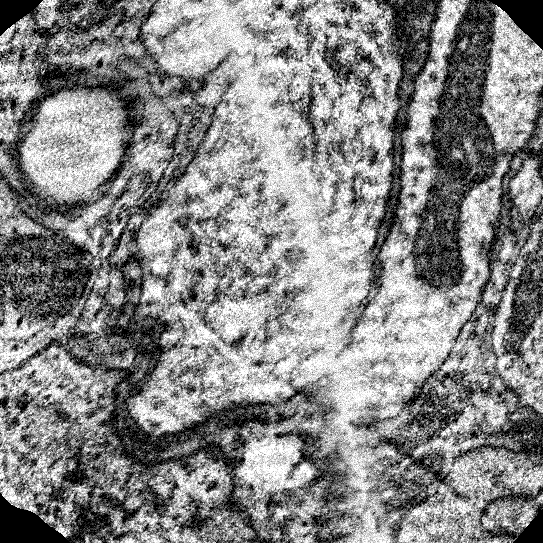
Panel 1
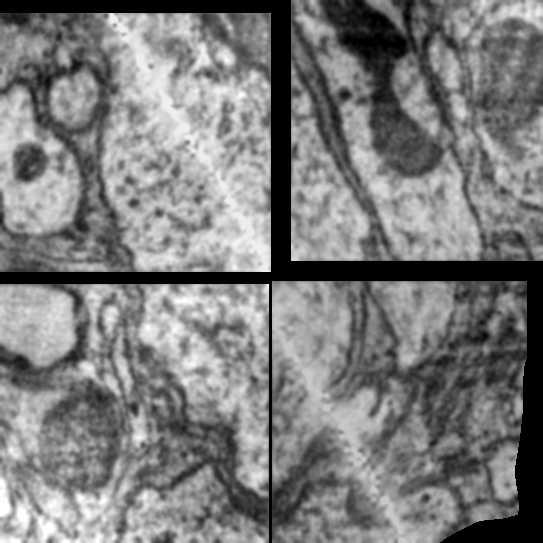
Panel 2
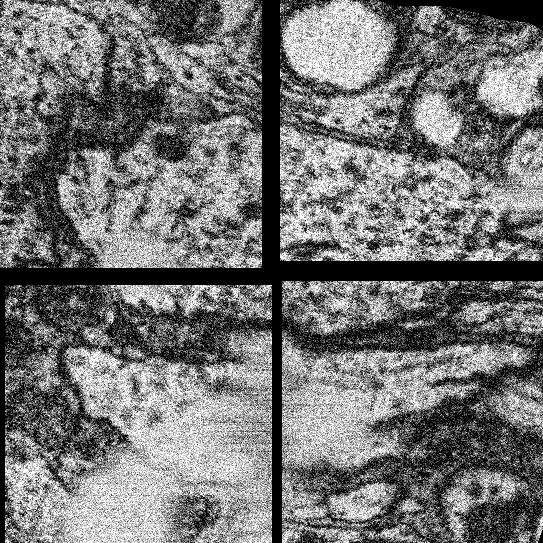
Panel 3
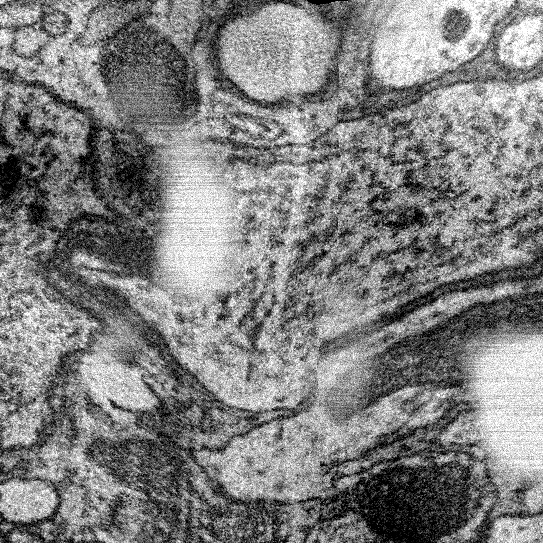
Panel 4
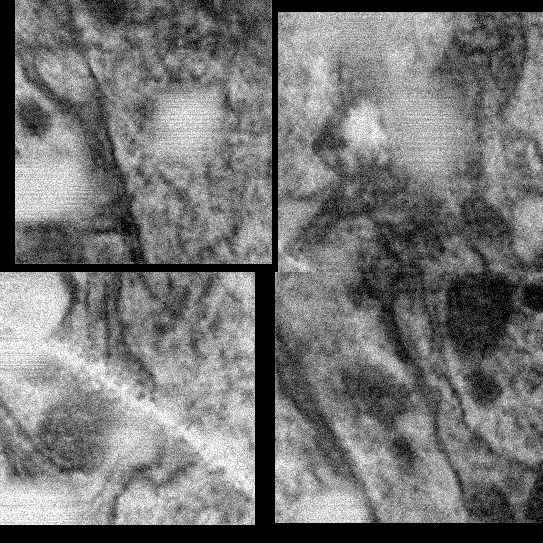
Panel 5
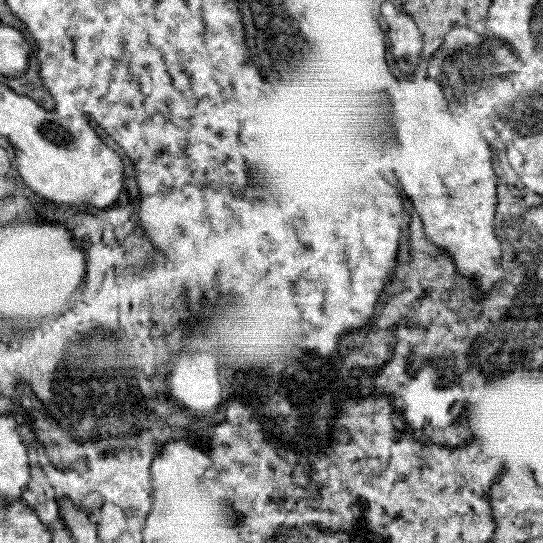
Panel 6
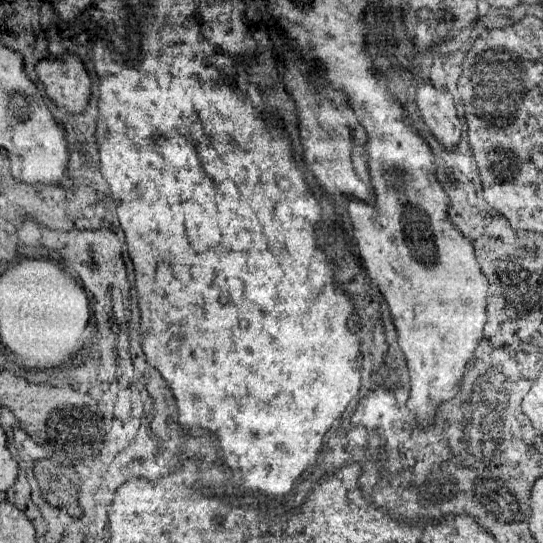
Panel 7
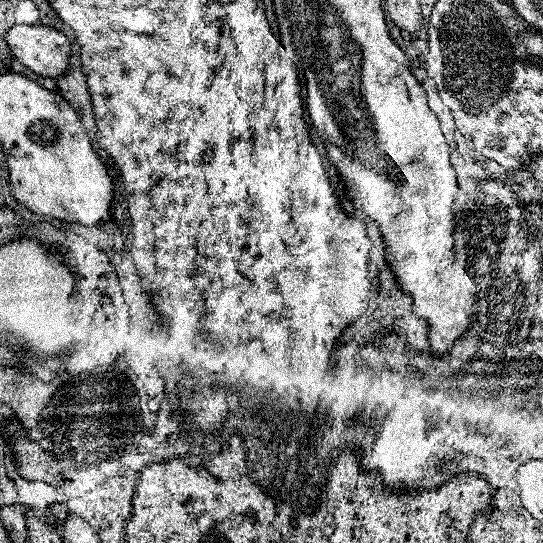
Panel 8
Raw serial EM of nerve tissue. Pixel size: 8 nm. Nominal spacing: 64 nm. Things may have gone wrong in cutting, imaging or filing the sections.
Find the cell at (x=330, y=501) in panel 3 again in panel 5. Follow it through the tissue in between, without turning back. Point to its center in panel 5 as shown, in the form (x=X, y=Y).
(x=412, y=316)

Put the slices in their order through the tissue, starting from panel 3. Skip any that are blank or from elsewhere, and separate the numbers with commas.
3, 7, 5, 2, 1, 4, 8, 6

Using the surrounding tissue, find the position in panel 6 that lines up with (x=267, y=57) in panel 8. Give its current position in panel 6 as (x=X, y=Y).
(x=209, y=43)

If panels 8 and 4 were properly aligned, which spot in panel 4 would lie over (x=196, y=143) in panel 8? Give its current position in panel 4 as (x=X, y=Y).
(x=430, y=180)

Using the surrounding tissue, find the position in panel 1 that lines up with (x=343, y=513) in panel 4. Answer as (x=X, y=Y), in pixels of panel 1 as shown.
(x=529, y=325)

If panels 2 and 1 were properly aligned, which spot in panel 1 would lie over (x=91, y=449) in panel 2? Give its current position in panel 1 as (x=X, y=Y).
(x=44, y=288)

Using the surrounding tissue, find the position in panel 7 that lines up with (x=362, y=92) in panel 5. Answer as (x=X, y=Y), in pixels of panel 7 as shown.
(x=382, y=379)

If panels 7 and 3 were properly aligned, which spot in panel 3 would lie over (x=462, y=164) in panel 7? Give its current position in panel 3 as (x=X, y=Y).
(x=320, y=512)

